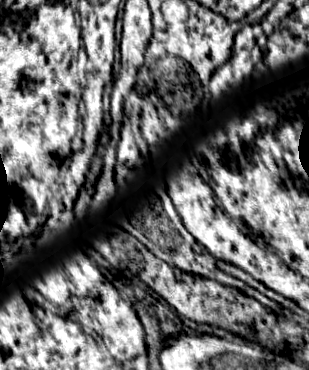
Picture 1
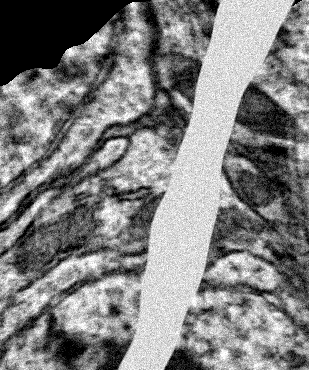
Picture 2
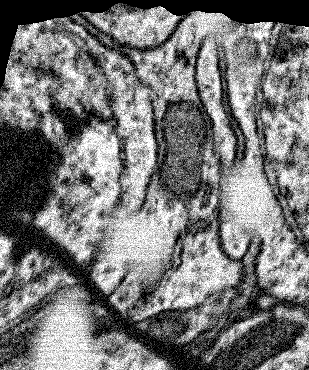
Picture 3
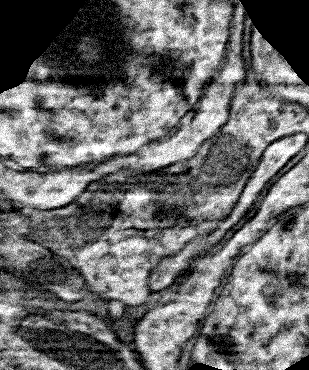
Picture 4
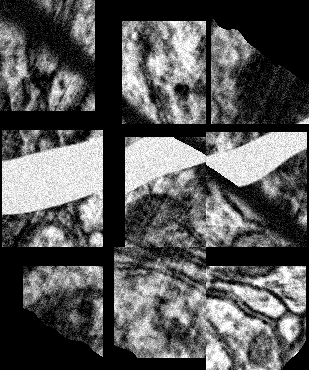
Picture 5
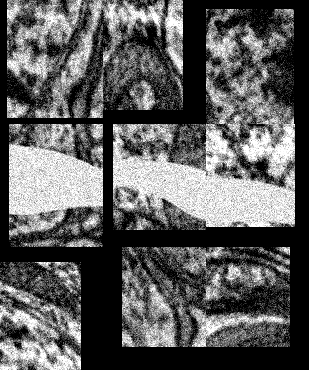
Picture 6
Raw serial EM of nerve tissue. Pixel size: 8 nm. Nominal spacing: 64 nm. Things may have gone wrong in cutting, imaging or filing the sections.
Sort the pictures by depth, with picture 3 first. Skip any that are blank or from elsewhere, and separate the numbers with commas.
3, 2, 4, 6, 1, 5

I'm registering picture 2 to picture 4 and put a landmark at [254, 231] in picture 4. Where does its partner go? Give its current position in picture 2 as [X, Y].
[26, 182]

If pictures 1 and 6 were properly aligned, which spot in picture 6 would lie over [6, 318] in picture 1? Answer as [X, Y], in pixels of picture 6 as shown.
[11, 328]

